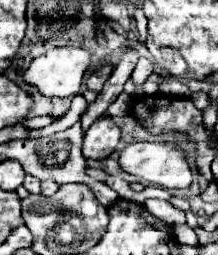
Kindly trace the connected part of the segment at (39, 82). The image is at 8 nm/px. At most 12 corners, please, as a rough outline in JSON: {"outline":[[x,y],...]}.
{"outline":[[54,47],[26,69],[44,95],[80,91],[90,67],[84,47]]}

